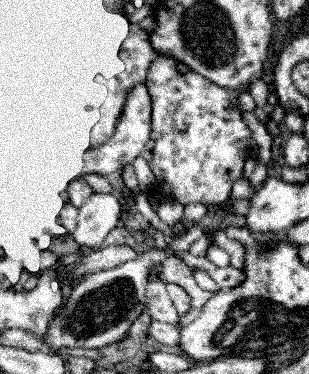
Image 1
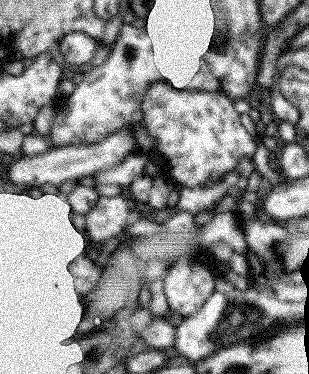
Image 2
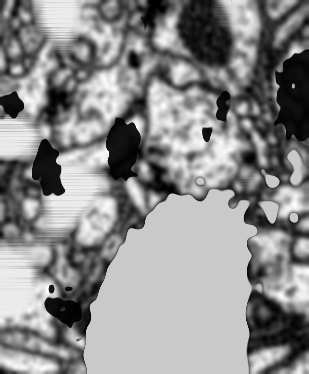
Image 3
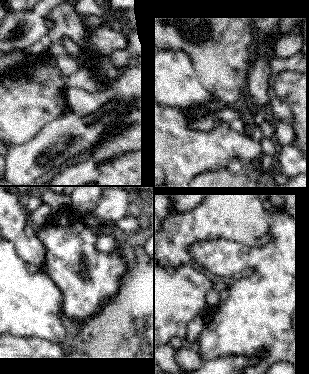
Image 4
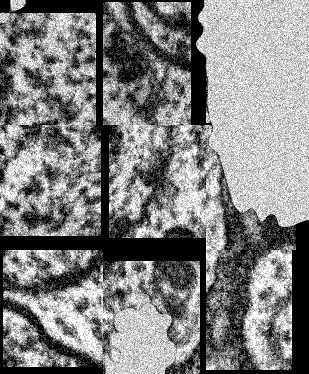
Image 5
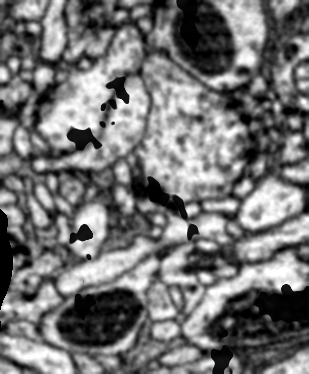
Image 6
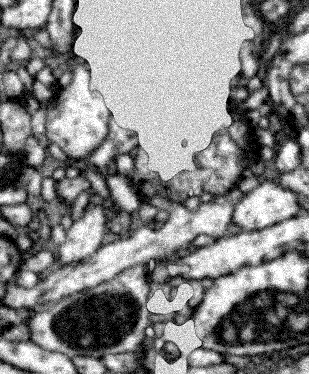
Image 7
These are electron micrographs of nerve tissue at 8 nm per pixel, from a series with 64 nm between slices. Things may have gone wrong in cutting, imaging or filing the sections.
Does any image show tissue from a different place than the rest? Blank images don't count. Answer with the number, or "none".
5

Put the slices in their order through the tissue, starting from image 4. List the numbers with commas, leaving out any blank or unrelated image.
4, 2, 3, 1, 6, 7

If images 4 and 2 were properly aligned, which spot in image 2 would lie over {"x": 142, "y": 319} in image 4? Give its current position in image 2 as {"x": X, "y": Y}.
{"x": 134, "y": 320}

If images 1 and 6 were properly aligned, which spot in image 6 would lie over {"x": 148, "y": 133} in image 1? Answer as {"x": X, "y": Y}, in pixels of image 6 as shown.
{"x": 143, "y": 132}

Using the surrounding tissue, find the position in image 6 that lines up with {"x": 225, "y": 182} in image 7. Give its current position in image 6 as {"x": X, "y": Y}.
{"x": 223, "y": 185}

